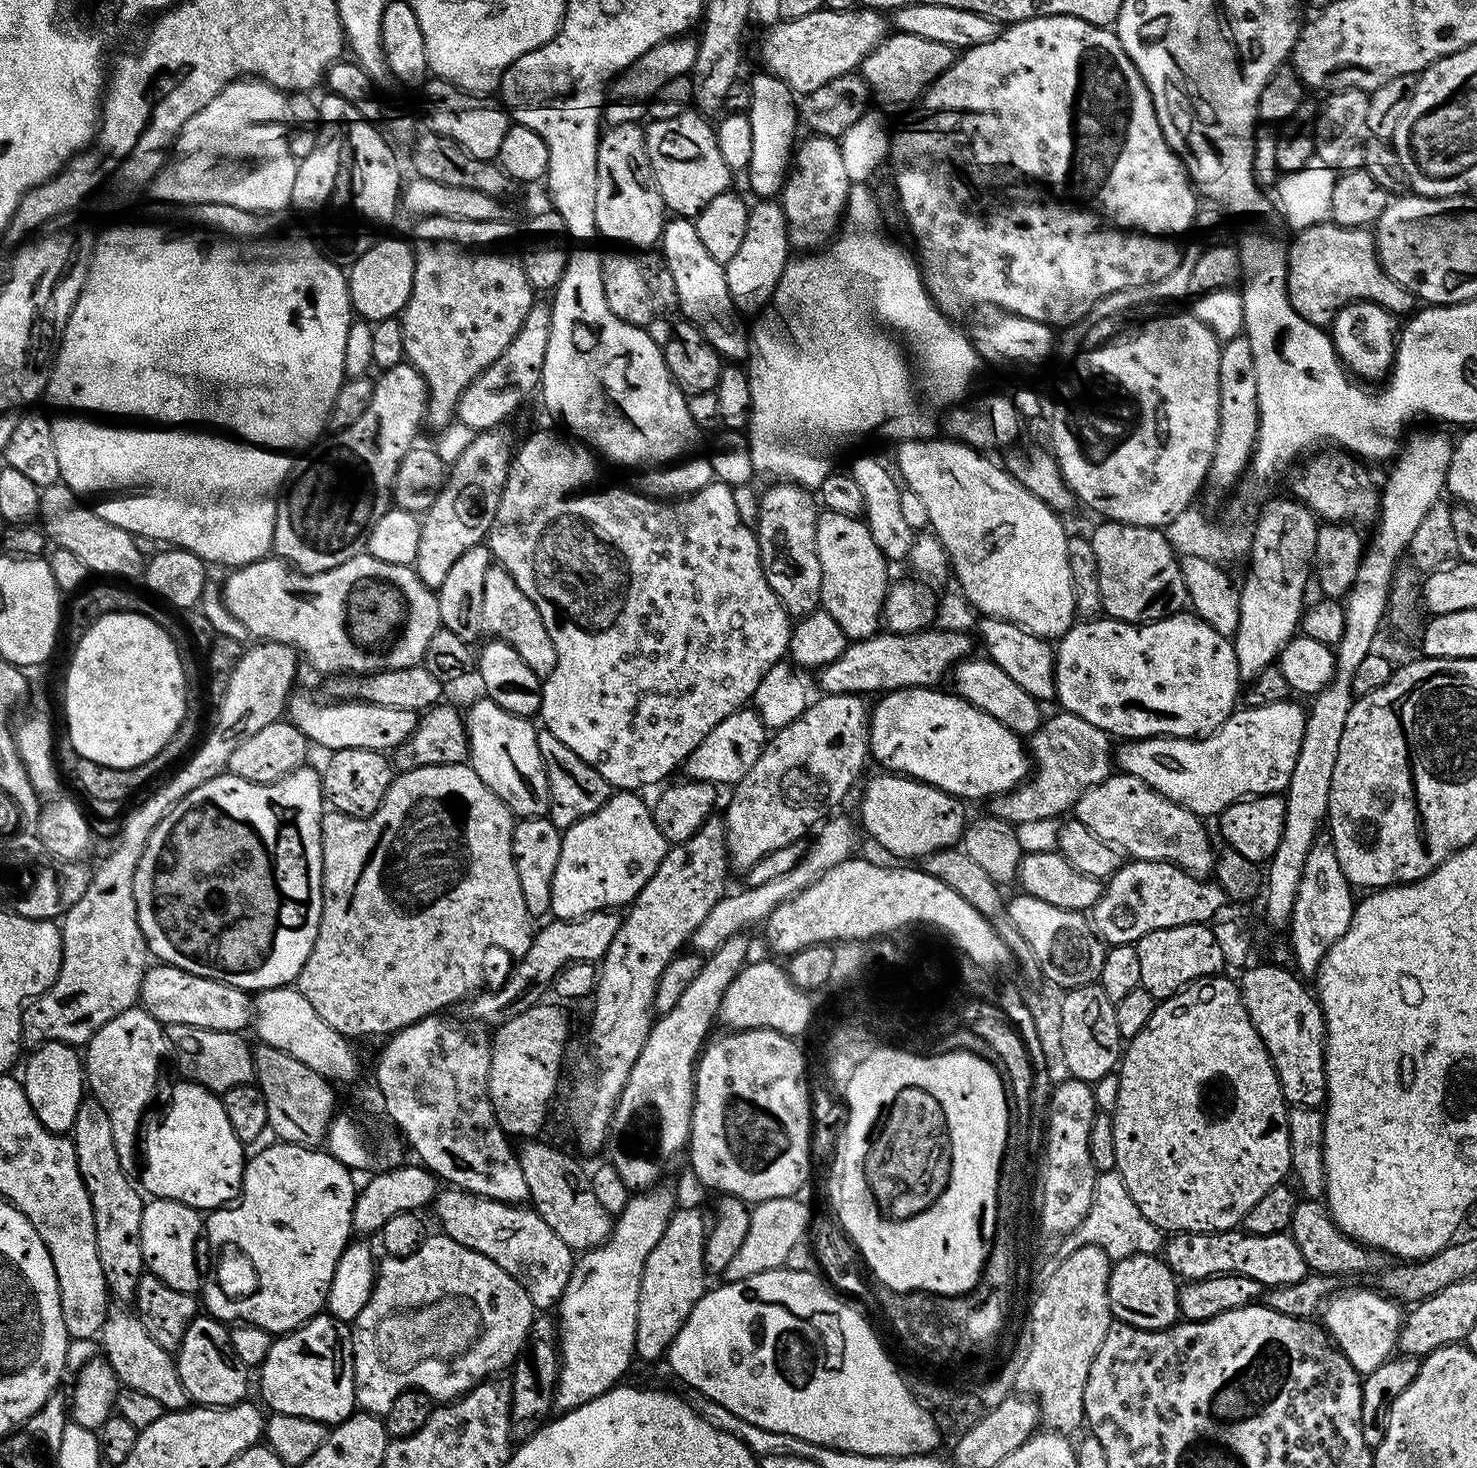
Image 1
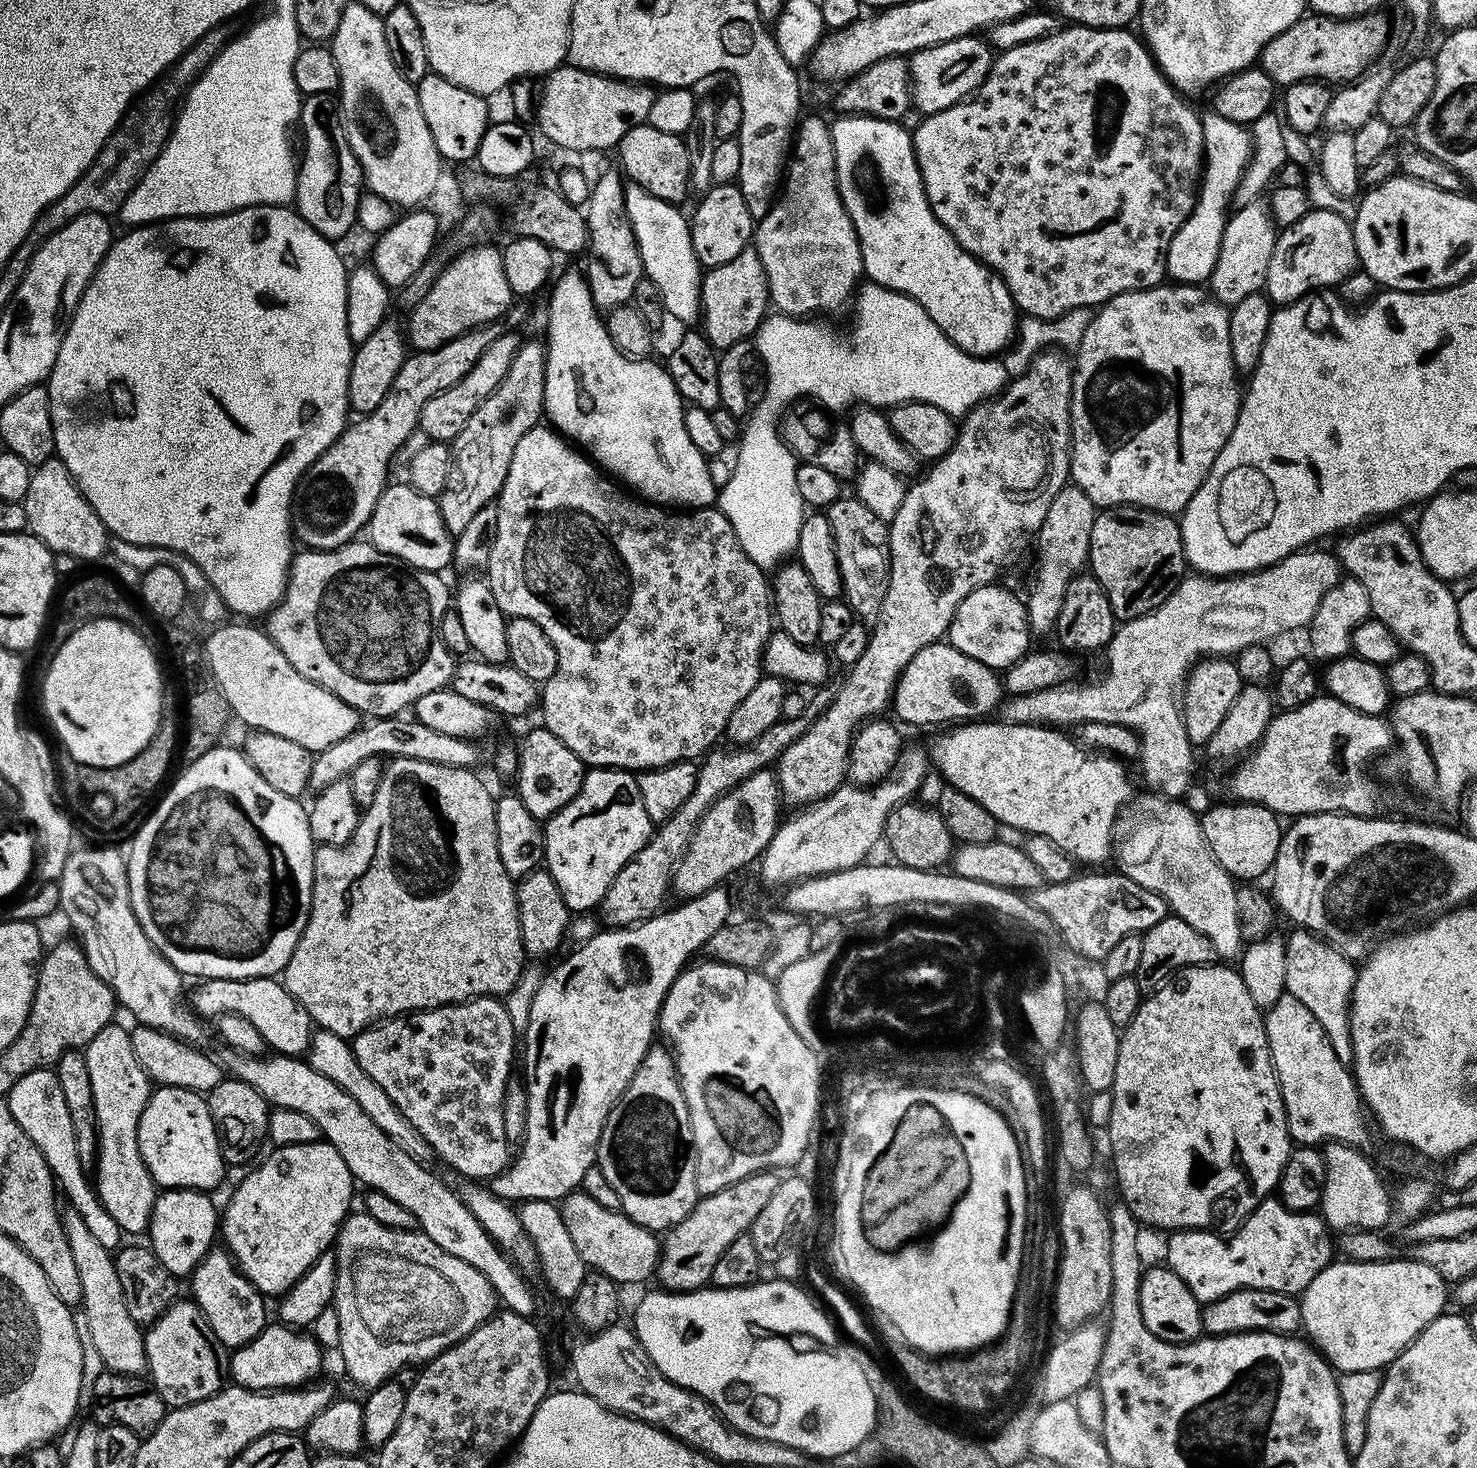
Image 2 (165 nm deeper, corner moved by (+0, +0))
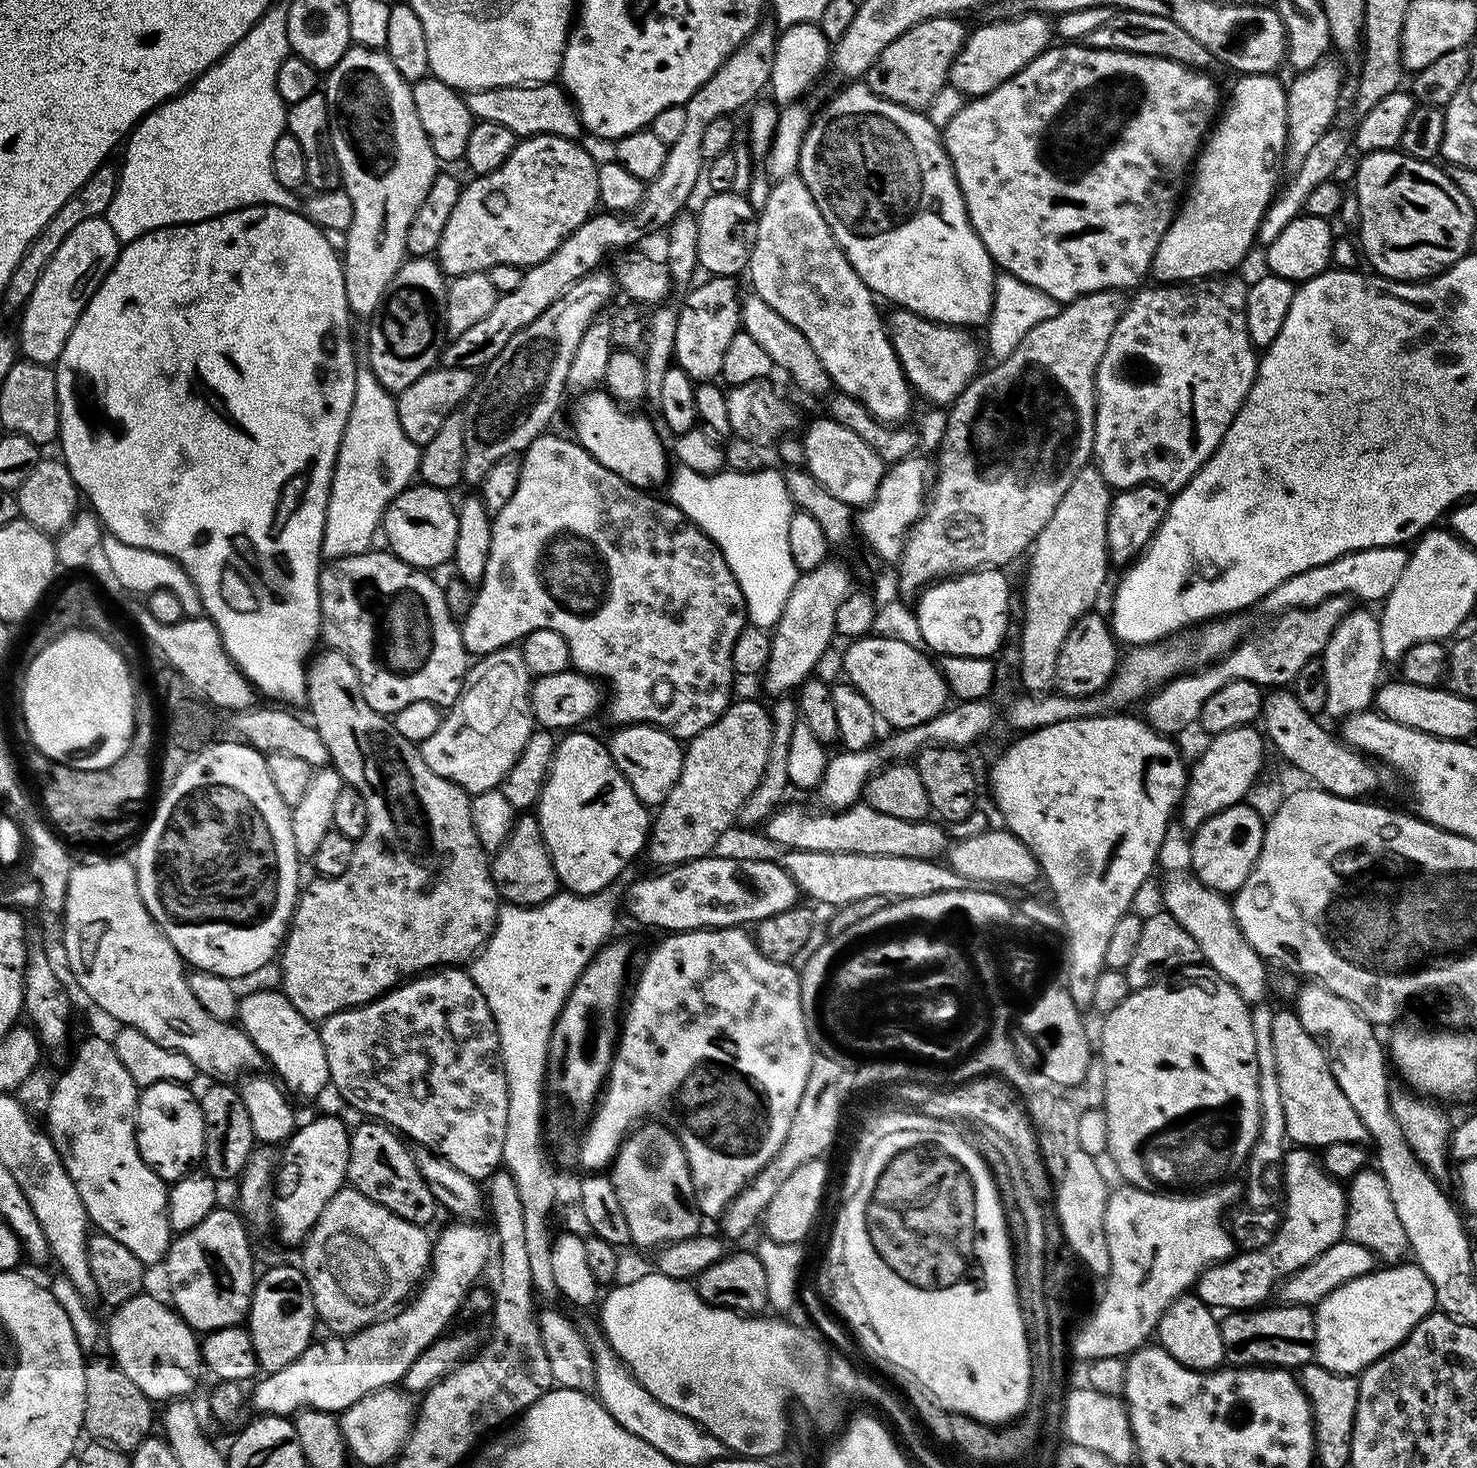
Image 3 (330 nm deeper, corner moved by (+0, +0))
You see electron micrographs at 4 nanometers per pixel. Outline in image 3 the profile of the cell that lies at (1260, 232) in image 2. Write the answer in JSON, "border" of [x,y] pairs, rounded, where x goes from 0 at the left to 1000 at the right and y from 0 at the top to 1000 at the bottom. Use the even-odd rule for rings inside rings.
{"border":[[[894,40],[885,46],[884,49],[877,51],[875,57],[871,60],[872,69],[871,69],[871,83],[872,84],[872,99],[869,105],[869,111],[873,112],[873,115],[877,116],[882,113],[885,104],[890,100],[890,97],[895,94],[903,87],[902,81],[906,79],[905,66],[908,57],[911,52],[905,41]]]}

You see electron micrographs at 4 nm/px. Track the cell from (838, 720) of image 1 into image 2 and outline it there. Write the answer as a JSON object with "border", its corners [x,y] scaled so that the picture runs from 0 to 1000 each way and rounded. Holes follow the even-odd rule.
{"border":[[[708,238],[701,242],[697,247],[695,255],[683,258],[682,264],[677,269],[672,270],[661,275],[660,278],[655,281],[655,283],[649,287],[646,304],[640,310],[637,311],[636,313],[629,318],[631,319],[621,330],[617,328],[614,330],[614,335],[612,340],[611,340],[611,343],[601,358],[603,380],[604,381],[603,383],[603,399],[600,402],[600,410],[597,410],[597,416],[594,418],[592,425],[590,426],[586,443],[584,444],[584,448],[581,448],[580,452],[573,456],[574,461],[572,462],[571,467],[569,467],[569,472],[566,474],[566,478],[555,488],[553,487],[550,490],[549,495],[546,497],[546,500],[543,500],[538,505],[535,505],[535,508],[532,508],[532,511],[529,511],[529,514],[526,516],[524,521],[525,532],[528,536],[528,541],[531,548],[542,548],[539,549],[546,549],[551,548],[552,546],[556,545],[557,542],[561,542],[563,540],[570,536],[574,527],[574,514],[577,507],[578,500],[580,499],[580,497],[586,490],[595,488],[598,486],[596,484],[598,482],[601,483],[603,480],[604,472],[607,470],[607,465],[609,463],[609,458],[613,456],[616,448],[619,448],[619,446],[622,446],[622,443],[638,437],[643,424],[651,410],[651,407],[654,407],[654,405],[657,405],[660,401],[664,401],[666,398],[672,397],[676,393],[674,392],[679,388],[680,384],[682,383],[682,378],[685,376],[685,373],[693,366],[693,362],[697,362],[697,364],[703,362],[705,358],[705,353],[708,353],[708,347],[711,347],[711,342],[714,342],[714,337],[716,337],[716,334],[719,334],[720,330],[724,329],[726,317],[724,271],[726,270],[726,252],[727,248],[724,243],[722,245],[720,243],[722,242],[718,238]]]}

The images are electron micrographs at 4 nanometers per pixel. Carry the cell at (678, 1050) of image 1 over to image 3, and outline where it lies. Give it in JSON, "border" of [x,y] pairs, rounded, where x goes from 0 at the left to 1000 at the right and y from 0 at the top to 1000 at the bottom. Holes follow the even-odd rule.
{"border":[[[436,764],[428,769],[420,779],[413,794],[413,800],[416,811],[418,813],[418,819],[424,826],[424,832],[427,834],[427,847],[433,850],[446,851],[451,847],[456,847],[472,841],[475,839],[475,829],[470,822],[469,816],[469,803],[462,778],[457,770],[450,764]]]}

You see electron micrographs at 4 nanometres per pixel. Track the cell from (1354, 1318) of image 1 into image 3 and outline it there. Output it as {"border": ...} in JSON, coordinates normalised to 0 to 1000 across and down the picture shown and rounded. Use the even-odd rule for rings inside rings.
{"border":[[[947,860],[919,870],[899,881],[890,889],[890,928],[902,935],[920,937],[930,927],[946,918],[957,903],[972,893],[971,876],[957,860]]]}

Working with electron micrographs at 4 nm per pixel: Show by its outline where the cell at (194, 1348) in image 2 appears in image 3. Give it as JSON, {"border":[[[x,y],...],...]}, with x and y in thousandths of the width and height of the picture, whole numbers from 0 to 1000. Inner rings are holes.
{"border":[[[95,881],[78,889],[77,894],[73,905],[72,902],[72,920],[83,936],[86,936],[104,955],[129,952],[137,935],[136,913],[116,888],[110,888],[106,883]]]}

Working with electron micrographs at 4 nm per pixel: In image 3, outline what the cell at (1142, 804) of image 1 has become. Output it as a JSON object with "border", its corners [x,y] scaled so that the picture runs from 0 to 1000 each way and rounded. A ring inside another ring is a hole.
{"border":[[[800,595],[790,601],[791,602],[788,605],[787,621],[791,621],[798,631],[800,631],[800,634],[803,634],[803,636],[811,642],[814,656],[825,663],[831,670],[835,672],[835,674],[838,674],[838,677],[846,685],[854,683],[859,675],[857,655],[840,635],[834,623],[832,611],[828,608],[818,605],[804,595]]]}

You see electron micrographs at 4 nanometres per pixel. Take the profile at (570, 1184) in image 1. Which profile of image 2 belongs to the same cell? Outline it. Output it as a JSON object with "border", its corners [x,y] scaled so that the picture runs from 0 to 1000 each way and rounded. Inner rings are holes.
{"border":[[[395,811],[383,815],[378,818],[378,822],[381,832],[383,832],[383,838],[391,851],[391,857],[394,857],[400,866],[407,866],[418,876],[433,875],[443,870],[448,849],[445,840],[432,835],[432,832],[427,831],[423,826],[402,819],[402,816]]]}

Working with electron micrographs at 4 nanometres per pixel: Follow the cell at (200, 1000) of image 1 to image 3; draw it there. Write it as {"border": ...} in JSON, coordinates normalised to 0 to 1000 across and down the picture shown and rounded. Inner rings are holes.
{"border":[[[192,675],[163,678],[161,698],[169,707],[169,710],[175,713],[183,728],[184,725],[183,730],[198,747],[214,747],[219,740],[223,740],[221,715],[218,713],[216,700],[202,691],[202,688],[199,688],[198,683],[192,679]]]}

